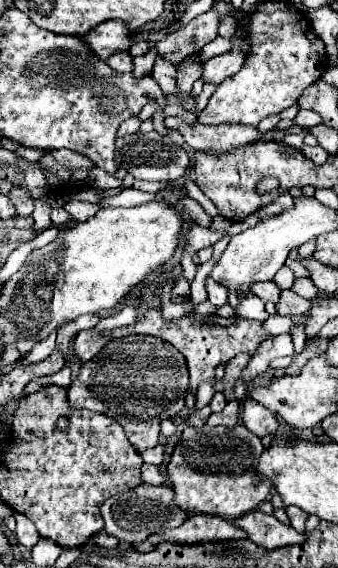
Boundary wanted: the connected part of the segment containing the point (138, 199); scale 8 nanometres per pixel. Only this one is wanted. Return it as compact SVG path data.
M125 188L121 190L119 194L107 198L105 202L99 202L99 208L109 208L109 206L139 206L139 204L147 204L155 198L155 194L147 194L147 192L141 192L141 190L135 190L135 188Z

